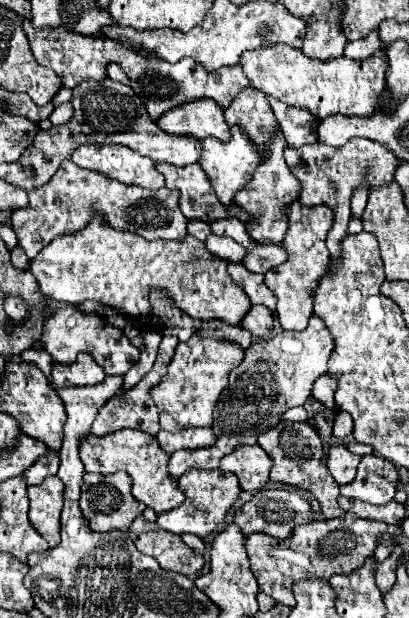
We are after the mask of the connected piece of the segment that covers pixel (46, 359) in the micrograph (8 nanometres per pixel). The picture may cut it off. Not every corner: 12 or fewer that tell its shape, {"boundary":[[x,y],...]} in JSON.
{"boundary":[[26,350],[20,354],[34,362],[50,378],[52,358],[46,350]]}

